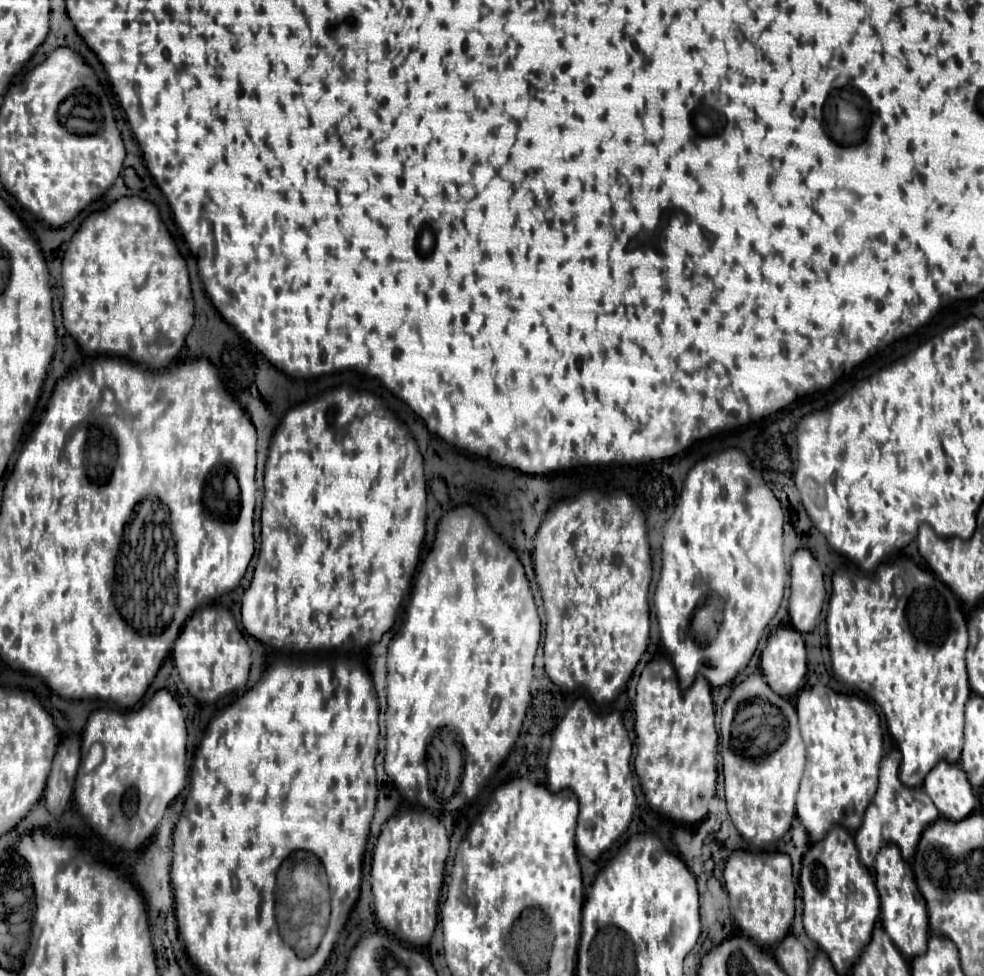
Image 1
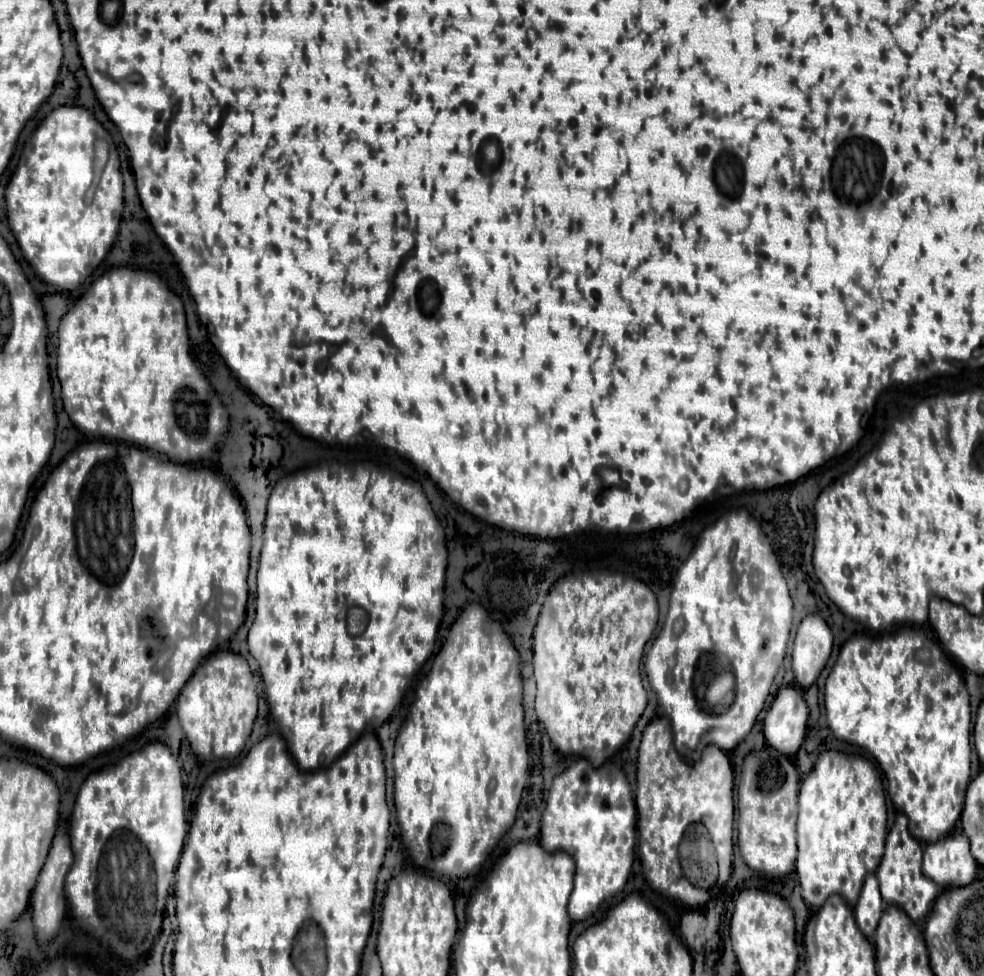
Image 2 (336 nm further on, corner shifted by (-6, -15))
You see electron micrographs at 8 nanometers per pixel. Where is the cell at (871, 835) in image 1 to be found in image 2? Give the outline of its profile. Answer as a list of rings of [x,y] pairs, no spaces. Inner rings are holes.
[[[872,872],[866,876],[866,884],[864,884],[862,894],[854,908],[856,924],[868,938],[872,938],[882,912],[884,912],[884,900],[880,896],[880,884]]]

